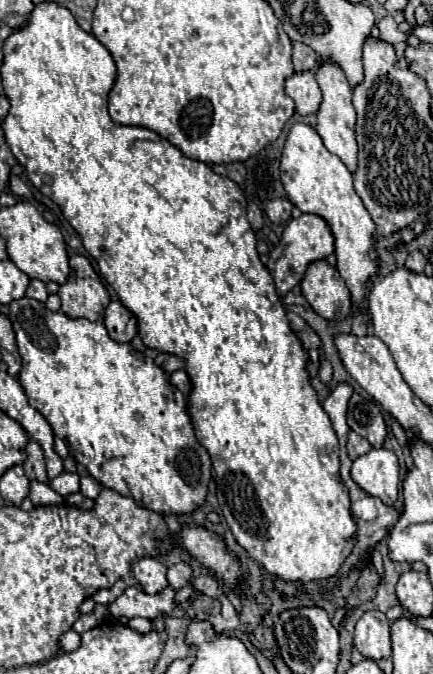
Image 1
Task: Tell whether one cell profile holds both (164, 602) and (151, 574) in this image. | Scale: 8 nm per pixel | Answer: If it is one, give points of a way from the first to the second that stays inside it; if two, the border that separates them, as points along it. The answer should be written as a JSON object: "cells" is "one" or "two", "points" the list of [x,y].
{"cells":"two","points":[[139,586],[142,587],[142,590],[144,590],[146,594],[152,596],[160,594],[160,592],[163,592],[166,588],[169,587]]}

